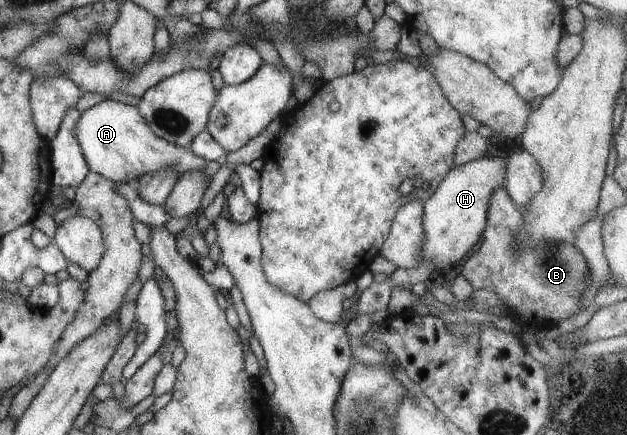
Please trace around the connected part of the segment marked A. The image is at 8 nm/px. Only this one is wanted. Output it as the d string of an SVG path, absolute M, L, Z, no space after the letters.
M111 98L81 113L75 136L81 145L89 170L102 174L116 184L133 184L134 179L163 169L174 169L178 175L177 181L185 173L202 171L210 184L220 168L219 163L195 155L191 148L186 149L158 137L149 128L136 106L120 103Z

